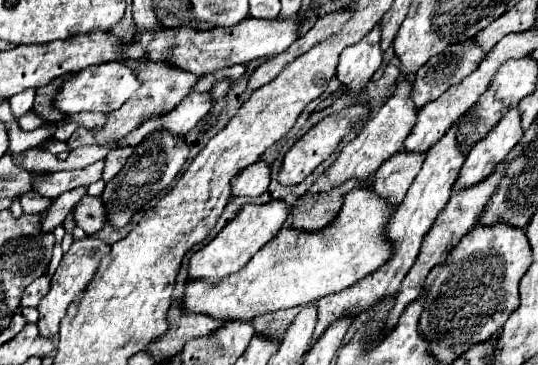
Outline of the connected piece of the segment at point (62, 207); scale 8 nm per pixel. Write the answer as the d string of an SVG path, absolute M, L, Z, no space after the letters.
M87 186L77 187L61 194L61 196L55 198L55 200L51 200L51 206L43 212L43 230L51 232L51 230L55 230L55 226L63 224L65 216L67 216L81 198L87 194L87 189Z

